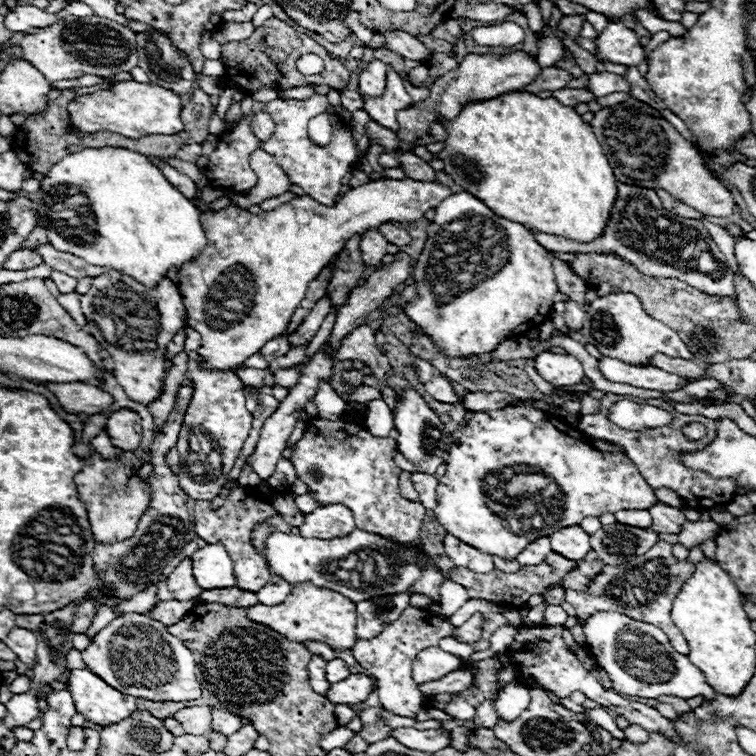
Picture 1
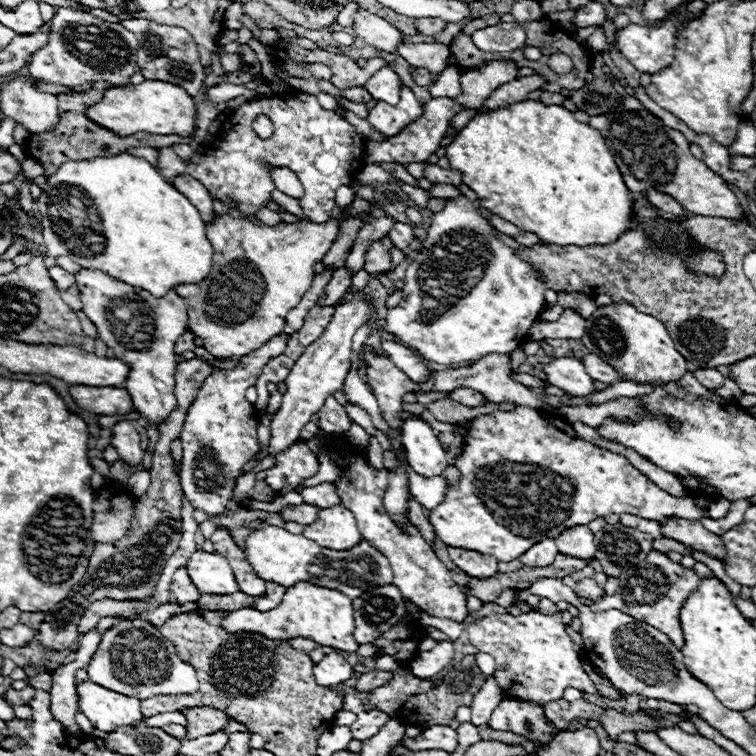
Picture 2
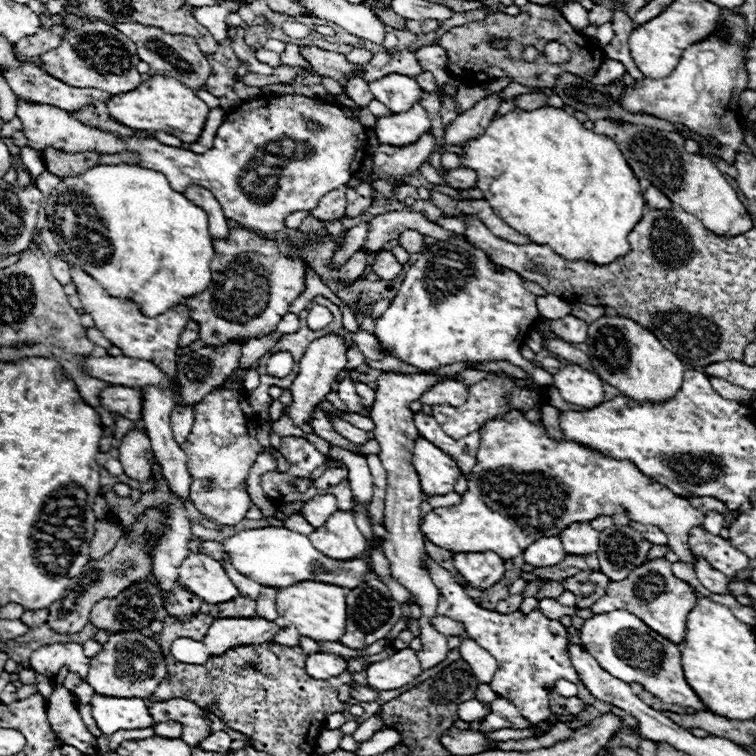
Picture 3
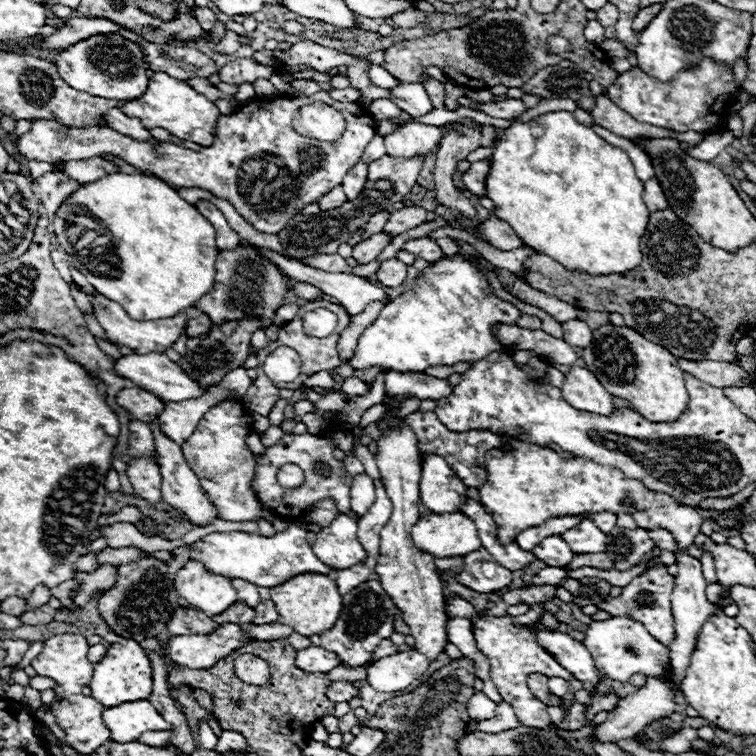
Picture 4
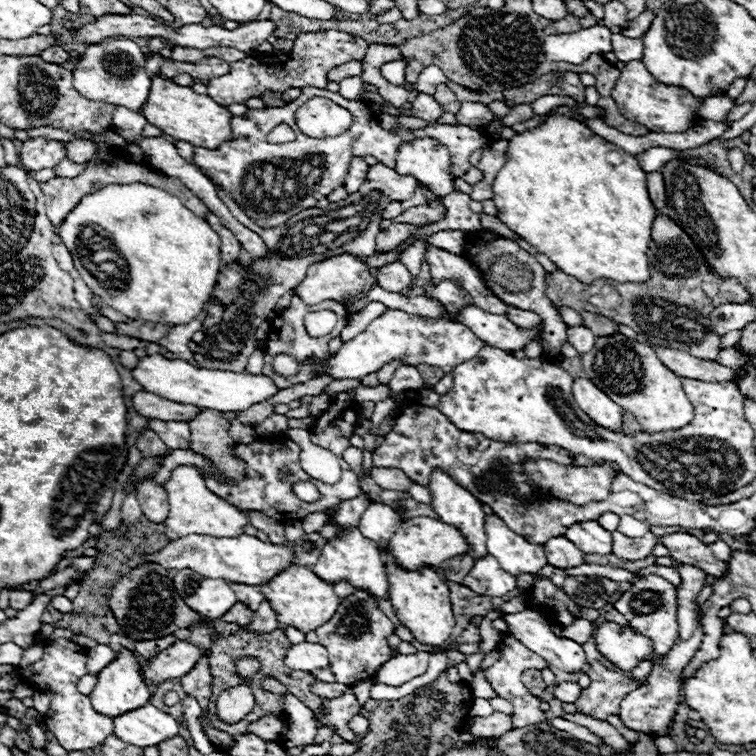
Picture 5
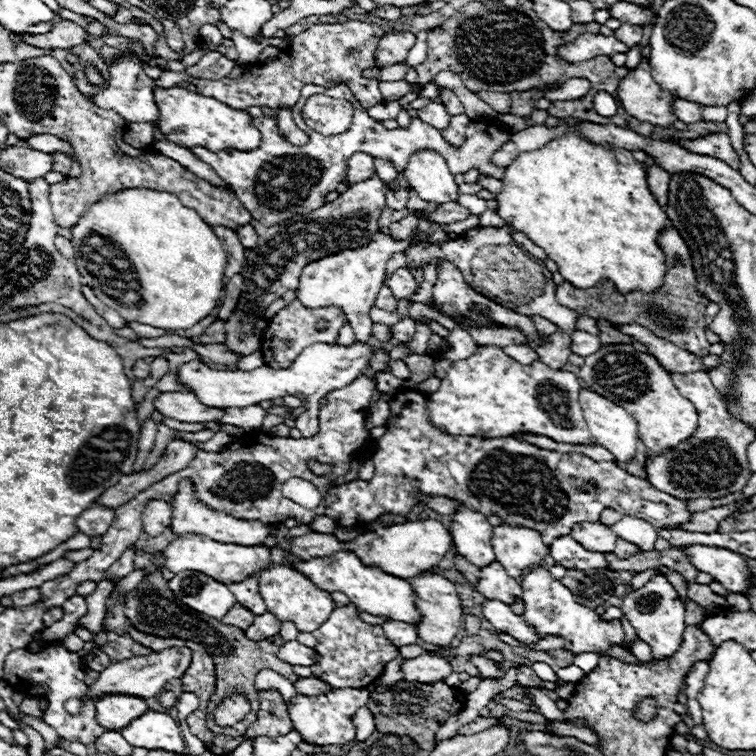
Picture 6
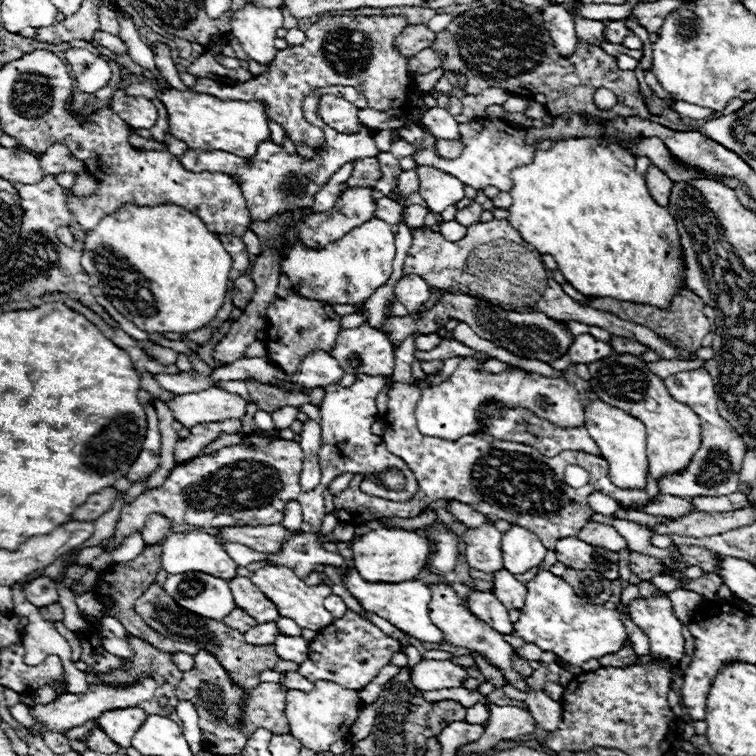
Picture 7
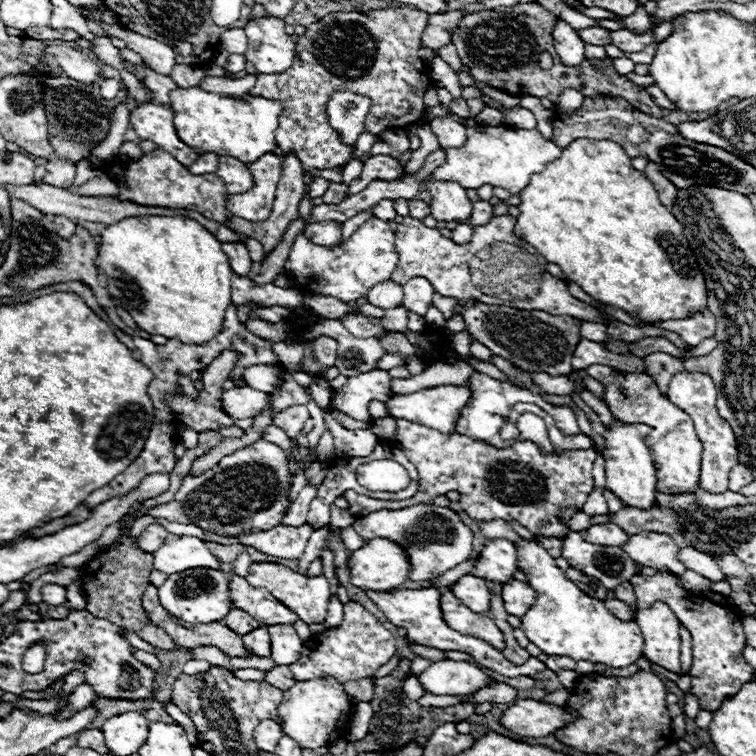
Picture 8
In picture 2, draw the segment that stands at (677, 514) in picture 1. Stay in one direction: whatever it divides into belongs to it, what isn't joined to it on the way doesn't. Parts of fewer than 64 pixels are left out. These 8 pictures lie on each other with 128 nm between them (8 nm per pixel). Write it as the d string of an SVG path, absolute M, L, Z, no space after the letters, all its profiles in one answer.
M666 518L662 522L662 536L674 538L682 544L694 546L694 550L704 550L716 558L724 558L724 546L720 536L708 532L698 520L684 520L684 518Z

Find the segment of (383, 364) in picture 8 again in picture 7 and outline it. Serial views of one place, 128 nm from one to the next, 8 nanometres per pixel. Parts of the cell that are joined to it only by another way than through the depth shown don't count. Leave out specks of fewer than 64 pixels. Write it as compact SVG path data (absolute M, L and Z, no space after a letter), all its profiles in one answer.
M456 290L440 292L438 302L430 310L426 310L424 314L394 316L390 320L384 320L382 332L386 332L392 342L402 342L412 332L426 334L426 336L436 334L436 330L442 328L448 322L448 318L456 318L460 322L466 322L480 338L490 340L500 348L506 348L506 350L510 350L514 354L520 354L520 356L538 358L542 362L556 360L556 356L562 356L574 340L574 336L566 328L562 328L560 322L548 318L542 312L522 312L520 314L520 312L504 310L500 306L494 306L494 304L482 300L482 298L472 298L472 296L456 292Z

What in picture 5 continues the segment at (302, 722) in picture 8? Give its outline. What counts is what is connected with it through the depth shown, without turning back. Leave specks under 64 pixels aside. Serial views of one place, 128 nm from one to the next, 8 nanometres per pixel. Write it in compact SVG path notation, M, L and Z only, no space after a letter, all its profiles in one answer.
M348 690L346 696L340 696L338 700L326 700L326 708L328 708L328 714L326 716L316 716L318 726L332 724L336 728L336 732L346 742L354 742L356 740L356 734L348 728L348 722L350 722L352 716L360 714L360 704L358 704L356 696Z

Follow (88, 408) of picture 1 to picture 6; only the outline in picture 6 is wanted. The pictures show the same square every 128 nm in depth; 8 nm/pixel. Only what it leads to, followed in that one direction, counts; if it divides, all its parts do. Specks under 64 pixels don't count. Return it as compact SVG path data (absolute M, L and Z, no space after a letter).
M164 392L154 400L154 408L178 422L214 422L224 414L222 408L204 406L188 392Z

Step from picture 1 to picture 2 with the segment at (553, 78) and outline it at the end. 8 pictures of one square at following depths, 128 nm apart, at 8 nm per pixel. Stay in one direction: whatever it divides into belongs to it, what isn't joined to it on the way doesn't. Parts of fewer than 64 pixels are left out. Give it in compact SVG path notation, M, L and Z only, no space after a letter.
M524 76L518 78L514 82L508 82L504 86L500 86L498 90L494 90L490 94L490 98L486 100L484 108L498 108L498 106L508 106L514 102L522 102L526 100L526 96L538 88L542 88L548 80L544 76Z

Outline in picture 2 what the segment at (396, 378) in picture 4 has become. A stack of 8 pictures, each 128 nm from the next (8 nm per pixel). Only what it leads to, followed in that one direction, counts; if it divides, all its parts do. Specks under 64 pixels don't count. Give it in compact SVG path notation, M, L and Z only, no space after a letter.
M456 388L450 392L450 398L468 406L468 408L476 408L476 406L484 406L488 400L484 394L472 390L472 388Z

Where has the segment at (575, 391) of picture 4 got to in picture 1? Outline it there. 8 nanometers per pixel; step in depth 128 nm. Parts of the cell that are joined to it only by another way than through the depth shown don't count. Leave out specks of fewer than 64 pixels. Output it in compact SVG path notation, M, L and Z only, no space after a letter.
M542 352L534 358L536 372L550 384L558 388L568 388L572 384L580 384L584 378L584 368L578 358L570 354L554 354Z

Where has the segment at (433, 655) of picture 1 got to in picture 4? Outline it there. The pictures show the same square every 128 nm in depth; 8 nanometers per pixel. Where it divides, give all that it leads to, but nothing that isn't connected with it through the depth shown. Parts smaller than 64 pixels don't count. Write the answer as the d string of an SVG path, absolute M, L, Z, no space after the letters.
M396 396L396 398L386 398L384 400L384 416L378 420L378 428L382 430L382 438L376 440L378 452L376 452L376 462L380 468L380 476L384 482L384 488L388 492L388 498L392 502L392 516L388 524L382 528L382 542L380 542L380 556L376 564L376 574L386 590L386 594L398 604L398 608L404 612L404 620L410 626L410 634L416 638L416 650L424 654L430 662L436 660L448 642L446 636L446 614L444 614L444 592L442 592L442 580L438 574L438 568L434 566L434 558L422 550L418 550L412 544L410 530L420 518L420 452L418 452L418 440L414 432L404 426L402 422L390 430L388 420L392 408L402 404L408 396Z

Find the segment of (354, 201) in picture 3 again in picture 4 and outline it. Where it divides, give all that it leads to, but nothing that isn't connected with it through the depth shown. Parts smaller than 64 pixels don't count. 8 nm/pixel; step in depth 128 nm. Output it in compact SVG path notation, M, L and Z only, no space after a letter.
M360 160L360 162L346 174L346 178L344 178L344 182L342 182L342 188L344 188L346 198L348 198L348 200L356 200L356 198L360 196L362 188L364 188L366 180L368 180L368 164Z

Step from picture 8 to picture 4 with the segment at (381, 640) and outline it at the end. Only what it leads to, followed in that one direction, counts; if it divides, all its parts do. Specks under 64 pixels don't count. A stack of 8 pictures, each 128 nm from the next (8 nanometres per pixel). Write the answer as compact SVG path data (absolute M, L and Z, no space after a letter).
M368 580L368 582L360 584L358 588L350 590L348 594L344 594L342 616L338 618L338 624L330 632L324 632L320 636L322 648L338 654L338 658L344 664L350 664L350 666L366 664L370 660L372 652L376 650L376 646L380 644L380 640L390 638L390 634L394 632L394 620L396 620L398 612L400 610L392 602L392 598L384 592L382 584L378 580Z

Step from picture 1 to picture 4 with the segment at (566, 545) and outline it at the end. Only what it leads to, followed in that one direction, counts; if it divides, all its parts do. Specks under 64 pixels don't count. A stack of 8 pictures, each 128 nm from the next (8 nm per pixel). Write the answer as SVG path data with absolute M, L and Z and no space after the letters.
M584 518L580 524L566 530L562 538L576 554L594 554L606 550L606 534L598 530L590 518Z

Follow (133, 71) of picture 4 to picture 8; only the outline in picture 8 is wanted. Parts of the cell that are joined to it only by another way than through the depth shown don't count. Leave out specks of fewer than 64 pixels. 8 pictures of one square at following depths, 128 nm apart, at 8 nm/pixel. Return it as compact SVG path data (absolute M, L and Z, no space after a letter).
M146 102L130 112L130 122L142 140L152 140L158 148L170 152L180 164L190 166L200 156L200 152L186 146L178 138L172 124L172 116L172 110Z

